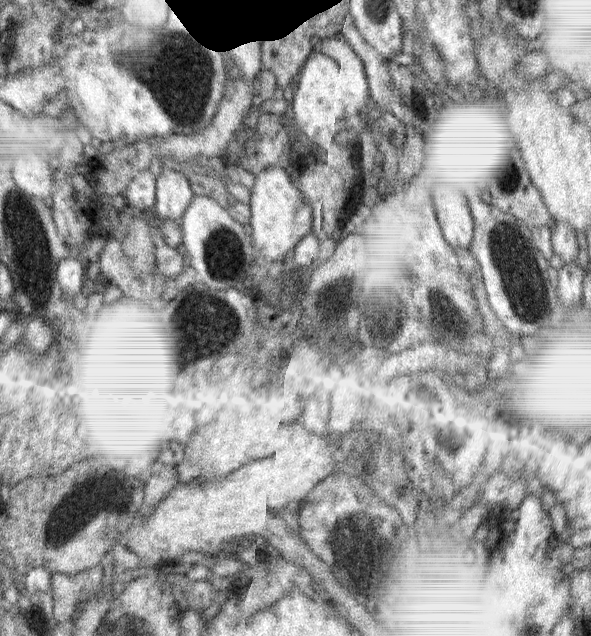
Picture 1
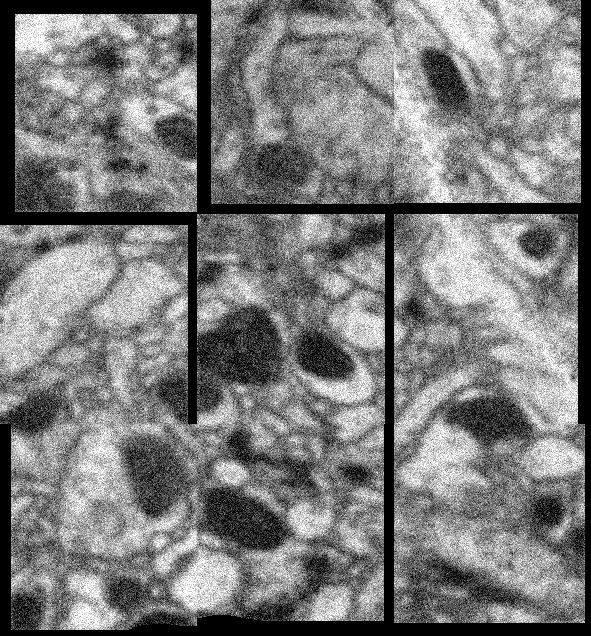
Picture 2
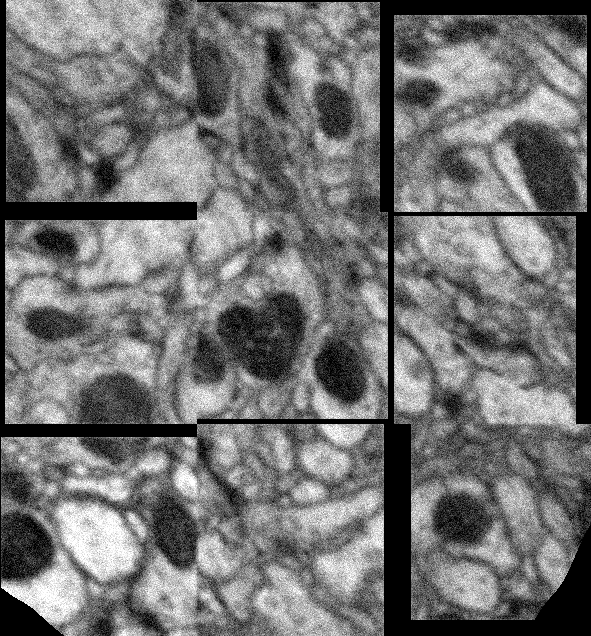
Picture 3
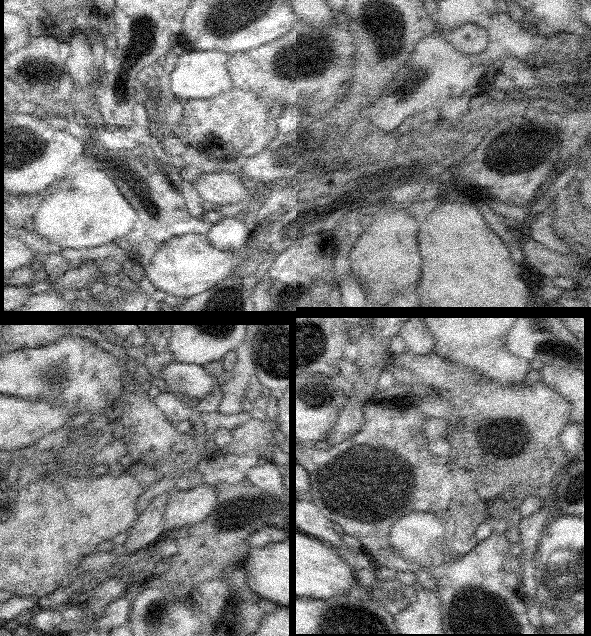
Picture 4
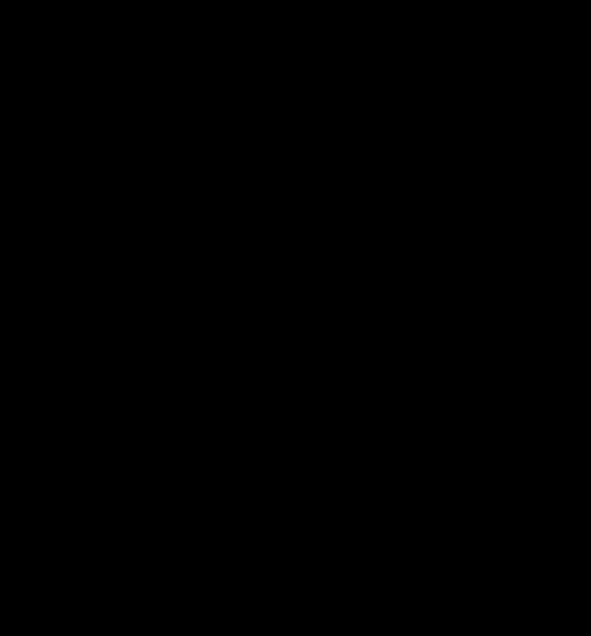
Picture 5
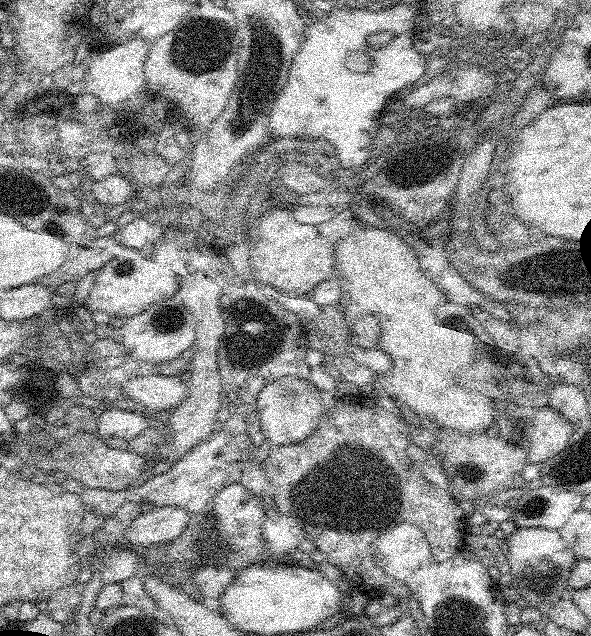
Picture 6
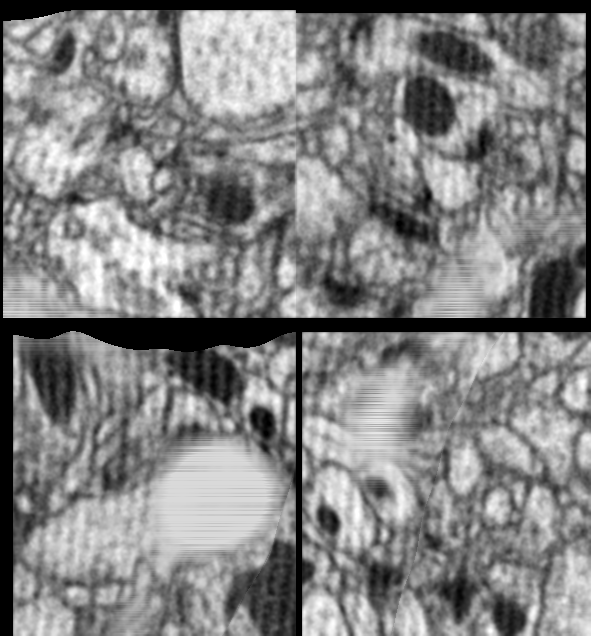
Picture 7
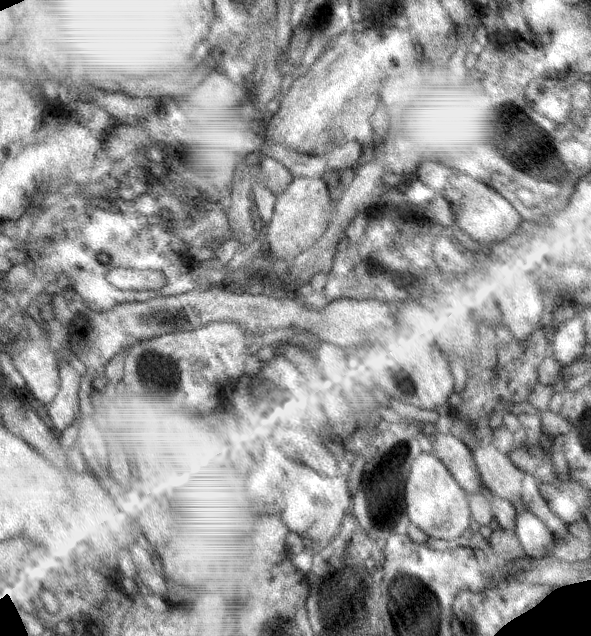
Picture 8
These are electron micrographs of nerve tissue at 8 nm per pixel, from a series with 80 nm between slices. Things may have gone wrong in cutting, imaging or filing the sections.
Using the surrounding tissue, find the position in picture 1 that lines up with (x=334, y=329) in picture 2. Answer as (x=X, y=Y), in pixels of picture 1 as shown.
(x=261, y=253)

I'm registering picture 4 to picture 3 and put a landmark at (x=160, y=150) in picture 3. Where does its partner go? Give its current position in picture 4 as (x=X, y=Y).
(x=489, y=242)

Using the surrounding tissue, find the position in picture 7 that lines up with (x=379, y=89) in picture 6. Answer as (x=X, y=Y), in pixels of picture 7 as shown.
(x=126, y=228)

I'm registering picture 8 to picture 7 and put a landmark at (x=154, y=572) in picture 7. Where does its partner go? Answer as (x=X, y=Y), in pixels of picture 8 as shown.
(x=387, y=122)

